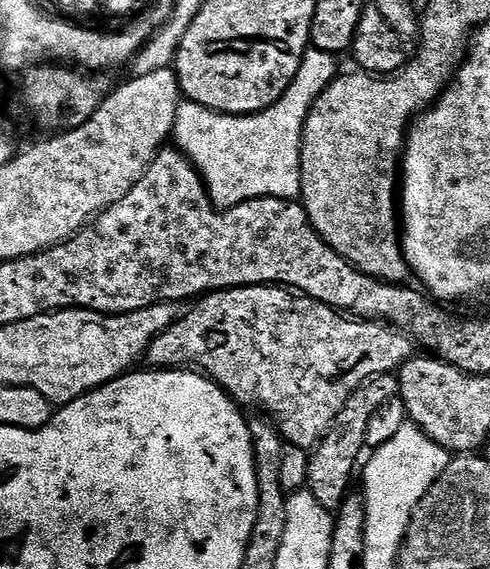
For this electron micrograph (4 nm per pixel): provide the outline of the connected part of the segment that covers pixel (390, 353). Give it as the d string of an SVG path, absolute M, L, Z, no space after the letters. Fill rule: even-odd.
M242 285L239 289L222 289L201 296L195 302L192 310L185 312L162 335L158 335L150 344L146 361L149 366L158 369L174 369L177 367L191 367L212 378L216 384L224 388L228 396L241 407L256 409L261 414L267 415L280 430L280 436L289 445L297 445L309 451L320 444L320 440L328 434L328 429L336 419L342 407L346 407L346 399L354 395L354 391L360 385L365 385L374 375L379 373L396 373L404 362L414 355L413 338L405 330L397 329L391 323L377 321L375 319L361 319L353 317L339 309L333 309L331 305L324 305L321 301L315 301L313 297L305 297L287 287L279 285Z

